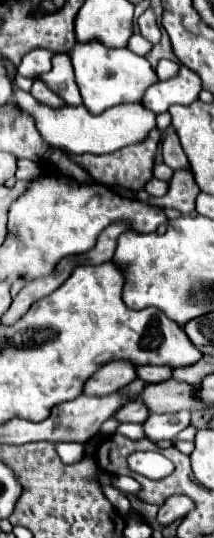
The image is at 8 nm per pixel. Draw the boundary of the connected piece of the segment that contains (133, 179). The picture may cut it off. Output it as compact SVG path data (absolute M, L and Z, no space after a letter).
M153 129L147 141L131 147L123 147L109 155L71 155L71 161L91 173L97 183L103 185L123 185L133 191L143 189L143 185L153 177L151 167L155 159L155 149L159 143L159 129Z

